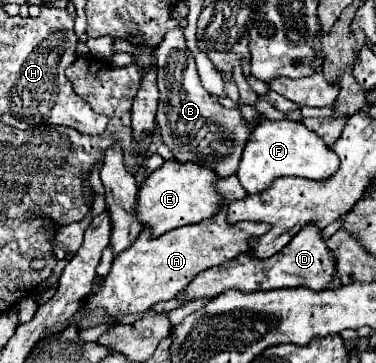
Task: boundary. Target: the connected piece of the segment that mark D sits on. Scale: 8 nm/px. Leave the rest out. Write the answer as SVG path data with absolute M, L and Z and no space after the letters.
M305 225L305 229L301 229L301 233L297 233L281 253L275 253L269 259L239 255L237 259L221 267L213 267L207 269L205 273L199 273L179 297L193 301L201 297L217 297L227 289L241 289L253 293L253 291L269 291L269 289L307 287L313 291L323 291L327 287L341 285L337 281L335 267L337 265L333 261L333 251L327 247L327 239L323 239L323 229L317 229L317 225Z

